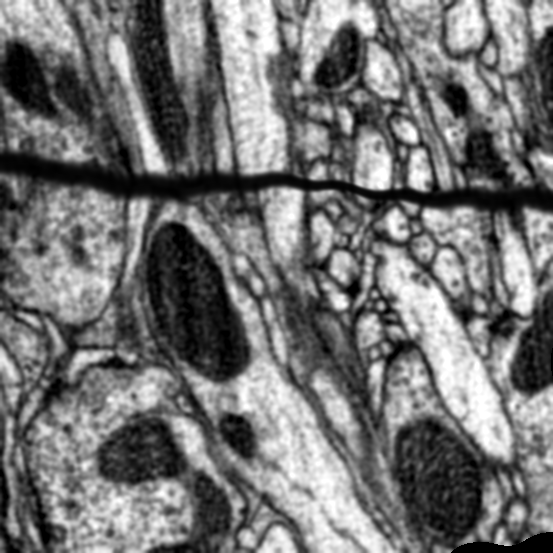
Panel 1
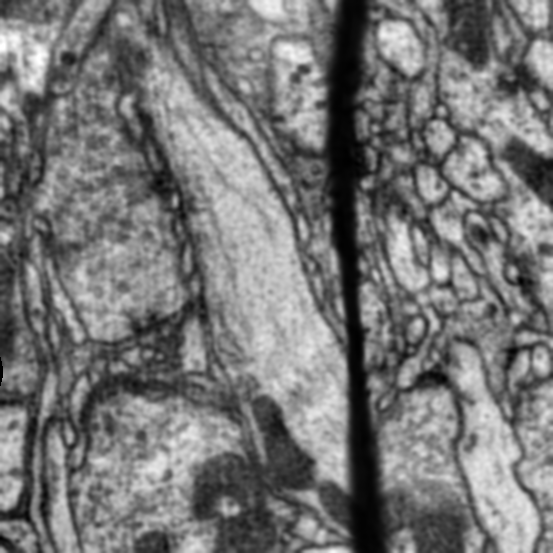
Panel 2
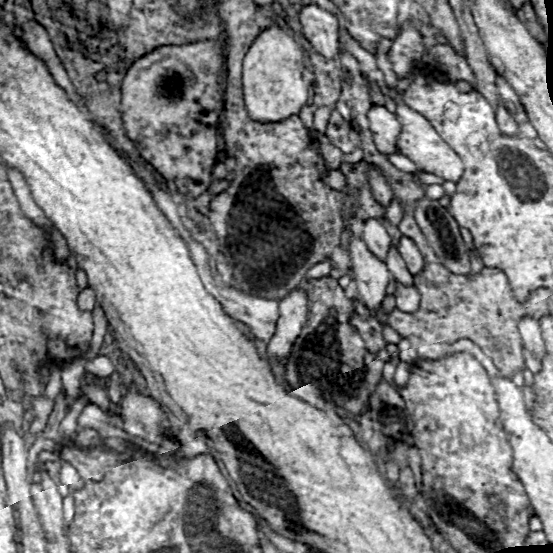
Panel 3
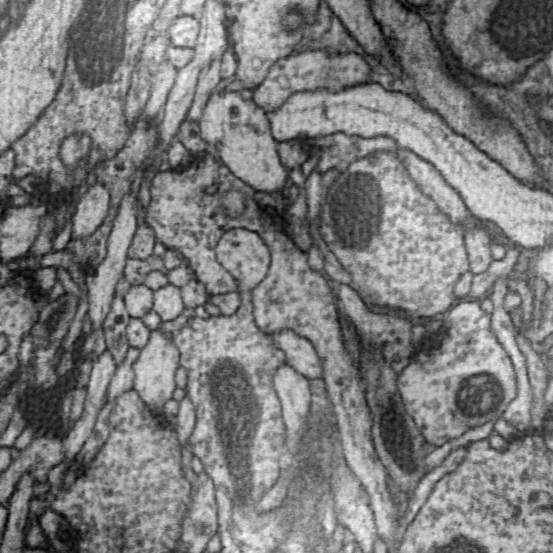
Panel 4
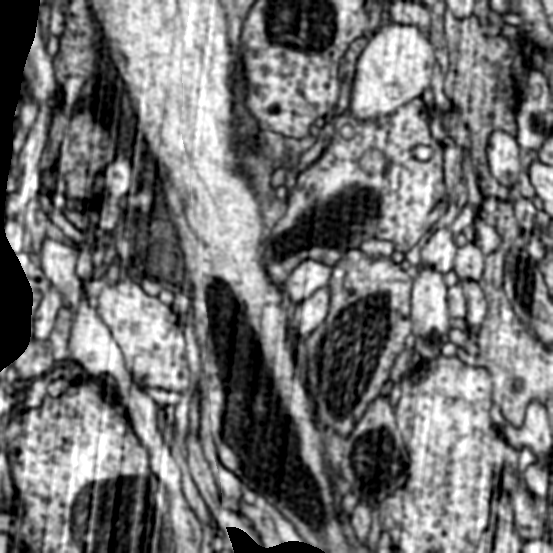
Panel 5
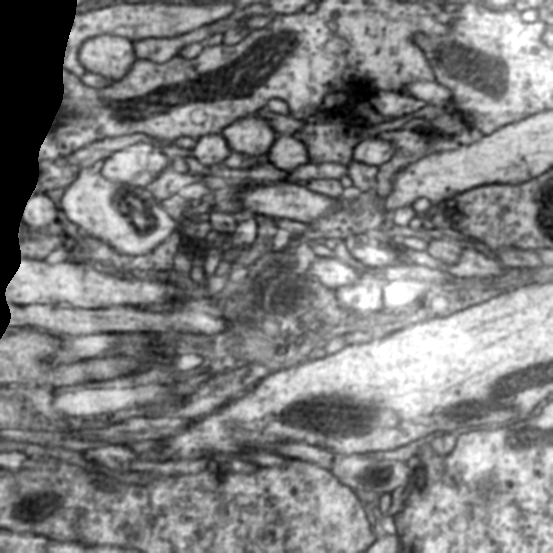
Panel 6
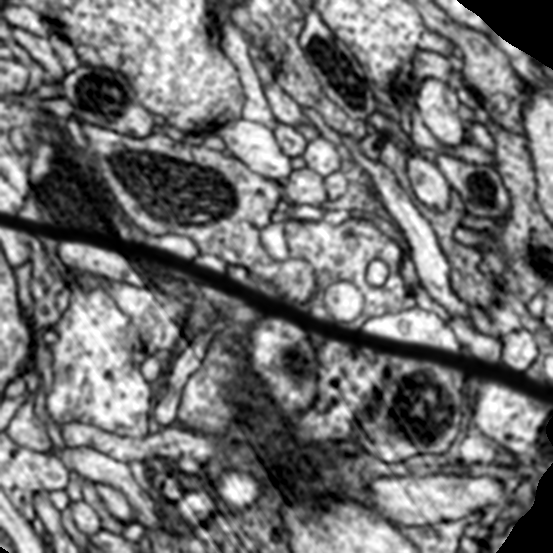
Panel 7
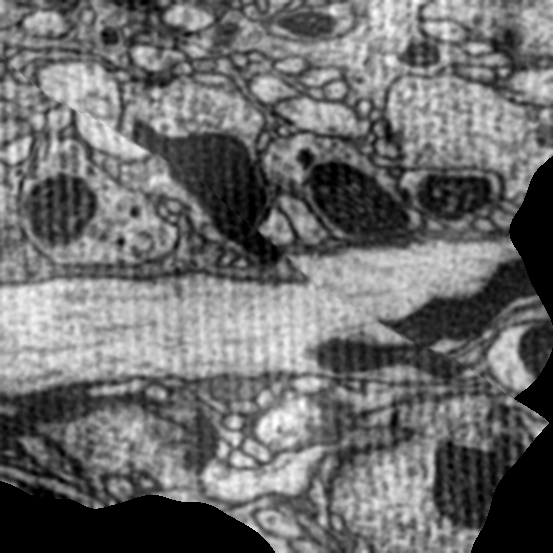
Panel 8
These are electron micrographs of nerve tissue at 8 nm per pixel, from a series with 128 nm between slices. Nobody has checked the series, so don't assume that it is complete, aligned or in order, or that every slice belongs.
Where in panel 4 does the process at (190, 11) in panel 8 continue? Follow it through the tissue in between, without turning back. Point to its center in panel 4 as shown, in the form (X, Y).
(91, 209)

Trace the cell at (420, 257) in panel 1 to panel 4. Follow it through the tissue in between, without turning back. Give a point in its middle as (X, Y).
(137, 334)

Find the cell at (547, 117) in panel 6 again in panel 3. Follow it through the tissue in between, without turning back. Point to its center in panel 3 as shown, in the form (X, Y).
(548, 472)

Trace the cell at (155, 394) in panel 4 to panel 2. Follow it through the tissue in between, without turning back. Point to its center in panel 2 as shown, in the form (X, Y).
(411, 275)

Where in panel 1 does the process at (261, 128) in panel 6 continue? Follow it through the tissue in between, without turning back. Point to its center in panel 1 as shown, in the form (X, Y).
(420, 179)

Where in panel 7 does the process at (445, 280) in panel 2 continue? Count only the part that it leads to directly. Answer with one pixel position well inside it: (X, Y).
(287, 110)

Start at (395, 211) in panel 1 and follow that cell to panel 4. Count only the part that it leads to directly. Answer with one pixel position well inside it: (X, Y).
(167, 303)

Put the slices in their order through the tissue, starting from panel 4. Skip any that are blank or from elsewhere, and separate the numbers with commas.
4, 7, 5, 8, 3, 2, 6, 1

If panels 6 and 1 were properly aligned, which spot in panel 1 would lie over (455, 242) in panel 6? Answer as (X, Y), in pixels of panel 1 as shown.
(372, 365)

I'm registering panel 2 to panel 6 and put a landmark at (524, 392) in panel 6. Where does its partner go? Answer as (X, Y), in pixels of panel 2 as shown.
(304, 475)

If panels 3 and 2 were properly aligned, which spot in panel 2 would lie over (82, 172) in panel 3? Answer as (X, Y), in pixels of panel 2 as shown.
(197, 128)

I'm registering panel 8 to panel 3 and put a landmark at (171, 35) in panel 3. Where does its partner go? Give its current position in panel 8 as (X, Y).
(19, 176)

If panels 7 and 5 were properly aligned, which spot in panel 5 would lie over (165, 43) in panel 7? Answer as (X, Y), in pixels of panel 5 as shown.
(451, 461)

